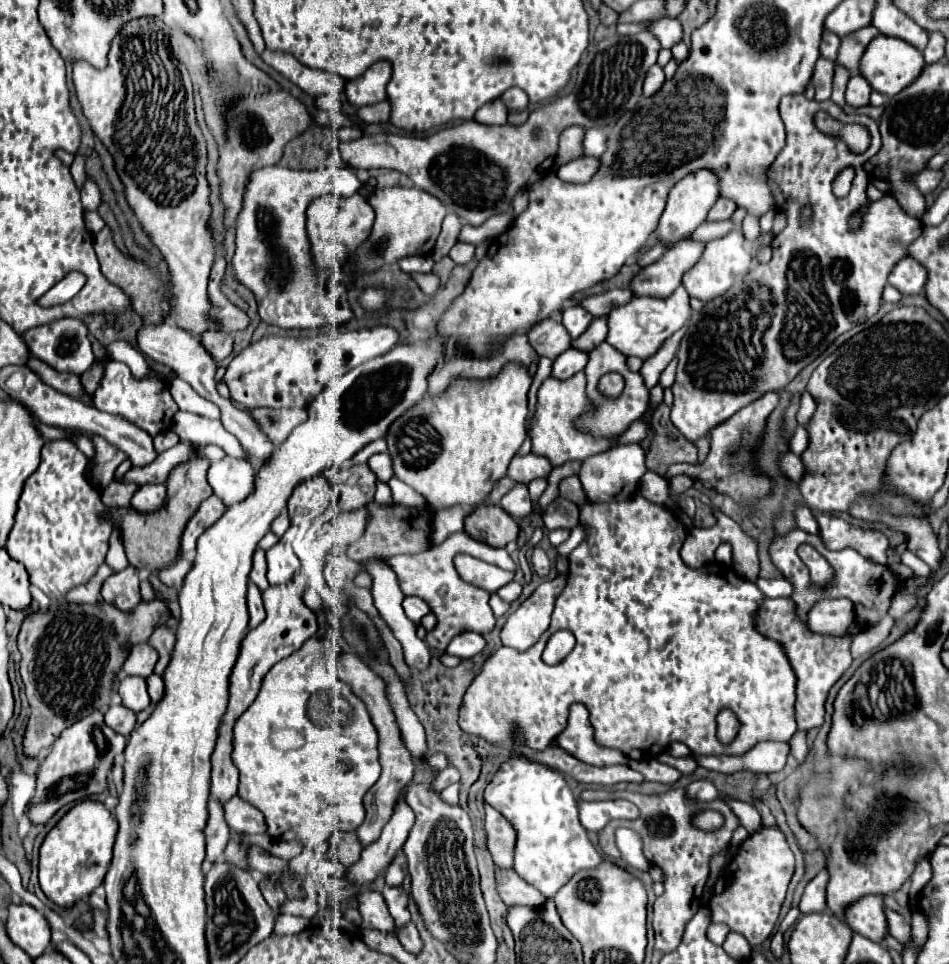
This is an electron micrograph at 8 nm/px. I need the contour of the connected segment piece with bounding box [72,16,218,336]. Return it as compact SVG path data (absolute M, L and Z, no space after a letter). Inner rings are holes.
M144 16L126 22L120 32L110 42L108 66L98 70L86 60L74 60L74 86L76 96L82 104L84 116L88 118L94 134L108 146L110 154L116 160L116 170L126 186L126 200L142 222L144 230L152 236L152 242L162 252L172 284L172 300L168 318L176 320L176 324L188 330L194 336L216 328L208 316L210 302L206 294L206 284L210 276L210 268L218 256L218 244L214 240L214 232L210 230L210 184L206 180L206 164L208 150L202 130L196 122L194 110L194 84L188 76L188 68L180 56L180 44L172 32L164 24L160 16ZM124 40L132 40L132 72L126 70L122 44ZM202 184L202 200L196 200L198 186Z

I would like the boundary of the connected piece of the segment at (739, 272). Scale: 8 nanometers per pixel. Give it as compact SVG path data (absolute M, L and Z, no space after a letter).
M732 230L726 236L706 244L700 260L684 274L682 286L686 288L688 296L694 296L694 298L698 298L702 302L708 302L708 300L714 300L714 296L722 296L736 280L746 276L750 264L752 264L752 256L750 256L750 252L746 248L746 240L744 240L742 232Z

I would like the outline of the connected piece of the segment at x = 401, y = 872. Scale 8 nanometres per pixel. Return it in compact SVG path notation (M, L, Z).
M398 854L392 864L386 868L386 884L388 886L400 886L406 876L406 856Z

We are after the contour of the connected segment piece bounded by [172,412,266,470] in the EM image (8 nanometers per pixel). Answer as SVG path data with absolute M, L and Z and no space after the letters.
M178 412L174 416L172 430L180 436L182 442L188 440L194 444L216 444L216 446L224 448L228 456L242 458L242 460L250 462L256 470L260 470L266 464L266 462L256 462L252 456L248 456L248 452L242 448L242 444L236 440L236 436L232 436L220 420L206 420L196 414Z

